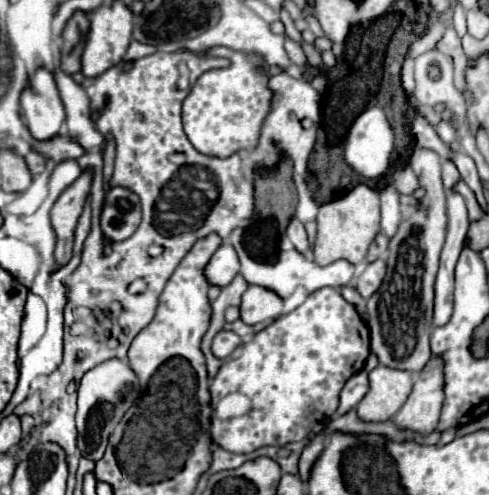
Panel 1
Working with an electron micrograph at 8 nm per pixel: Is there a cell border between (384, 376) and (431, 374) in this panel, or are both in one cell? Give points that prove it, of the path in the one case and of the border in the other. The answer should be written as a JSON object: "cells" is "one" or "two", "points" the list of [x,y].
{"cells":"two","points":[[392,420],[394,415],[398,414],[402,405],[406,403],[412,392],[415,381],[414,373]]}

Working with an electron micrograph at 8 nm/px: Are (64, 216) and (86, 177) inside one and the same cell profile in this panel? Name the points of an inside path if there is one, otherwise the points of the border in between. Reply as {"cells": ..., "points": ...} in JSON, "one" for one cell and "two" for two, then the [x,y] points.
{"cells":"one","points":[[72,209]]}

